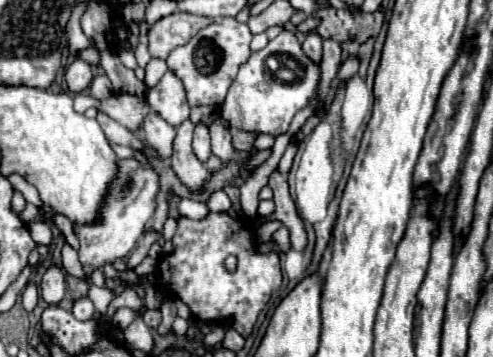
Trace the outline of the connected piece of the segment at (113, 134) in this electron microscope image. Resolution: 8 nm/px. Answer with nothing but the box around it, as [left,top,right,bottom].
[96,110,144,152]

